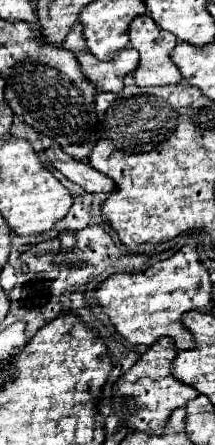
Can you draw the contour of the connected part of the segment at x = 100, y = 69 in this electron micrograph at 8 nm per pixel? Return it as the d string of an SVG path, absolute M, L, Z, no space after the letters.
M77 25L71 29L67 39L61 47L69 49L75 59L79 61L81 73L95 85L97 93L121 93L123 91L123 77L133 73L139 63L139 53L135 49L123 49L113 61L99 61L93 53L85 47L85 39L81 37L81 29Z

